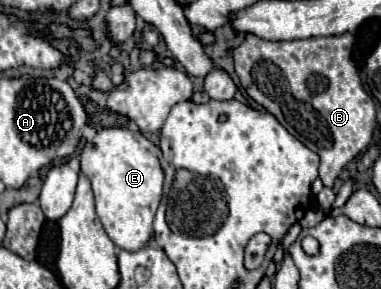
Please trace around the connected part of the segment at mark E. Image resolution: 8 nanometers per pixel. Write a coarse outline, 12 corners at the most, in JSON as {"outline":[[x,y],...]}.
{"outline":[[100,129],[80,153],[116,247],[142,249],[162,197],[156,145]]}

